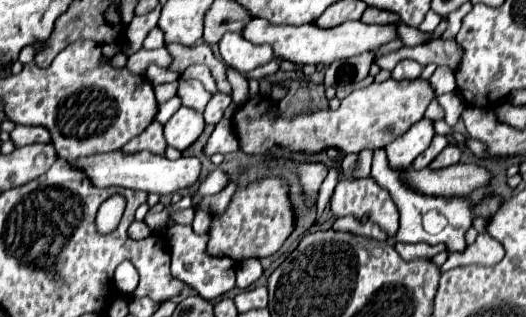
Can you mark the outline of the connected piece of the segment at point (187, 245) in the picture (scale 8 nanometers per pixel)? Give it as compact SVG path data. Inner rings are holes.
M172 225L166 233L168 245L170 245L170 255L172 255L172 277L182 281L184 285L192 287L202 299L212 301L226 291L230 291L236 283L236 263L226 261L222 257L206 257L206 247L208 234L196 235L190 225Z

